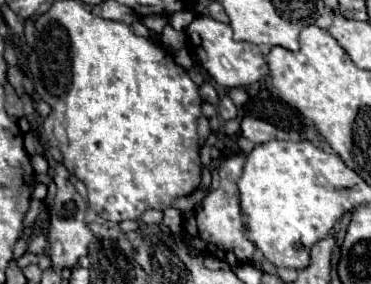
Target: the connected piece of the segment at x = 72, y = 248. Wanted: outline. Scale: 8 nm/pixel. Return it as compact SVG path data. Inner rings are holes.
M57 162L55 164L55 184L57 184L57 196L55 196L55 202L53 202L53 208L49 210L49 216L51 216L51 226L49 226L49 258L51 258L51 264L53 268L73 268L77 266L77 260L79 256L87 254L87 246L91 244L93 240L93 234L91 230L87 228L87 224L75 214L75 202L83 202L83 198L75 192L75 186L69 182L69 176L71 172L65 168L63 162Z

